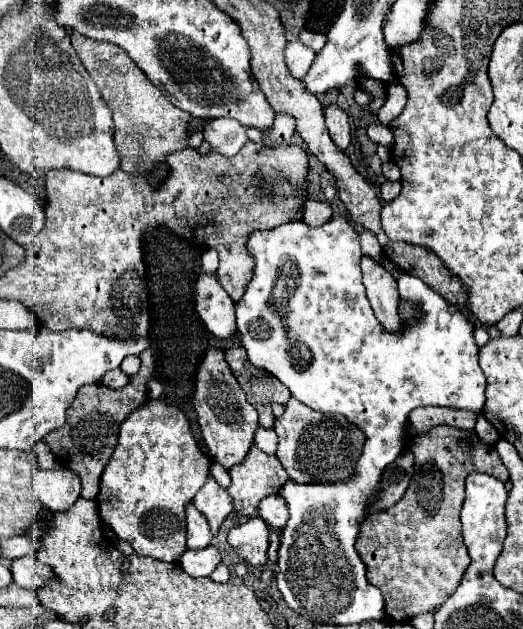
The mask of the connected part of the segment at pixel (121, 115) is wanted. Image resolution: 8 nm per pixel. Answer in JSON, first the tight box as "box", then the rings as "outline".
{"box":[70,31,190,173],"outline":[[[72,31],[70,37],[80,61],[88,69],[90,77],[96,81],[104,101],[108,101],[108,107],[114,113],[114,141],[120,149],[122,171],[148,173],[154,163],[164,161],[168,153],[186,149],[186,127],[190,121],[190,113],[184,113],[182,109],[170,105],[170,101],[148,81],[148,77],[140,73],[138,65],[128,57],[128,53],[124,53],[114,43],[94,41],[76,31]]]}

